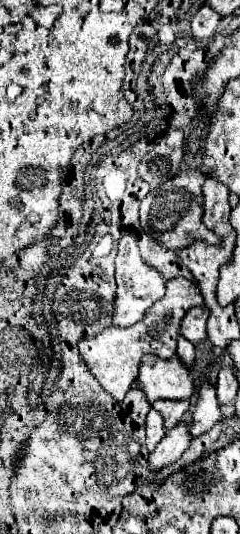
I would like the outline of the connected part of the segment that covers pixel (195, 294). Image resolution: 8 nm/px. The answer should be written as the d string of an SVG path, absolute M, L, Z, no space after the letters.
M175 277L175 279L167 281L165 297L159 299L157 303L153 303L153 307L149 309L149 313L145 313L145 317L141 321L137 321L135 325L129 325L129 327L107 327L97 337L83 339L79 343L81 357L91 367L93 375L99 379L103 389L109 391L117 401L121 401L137 379L143 355L155 353L159 357L173 357L175 349L177 349L175 343L179 337L179 325L181 325L183 315L191 307L201 307L201 305L205 305L201 289L185 277Z

